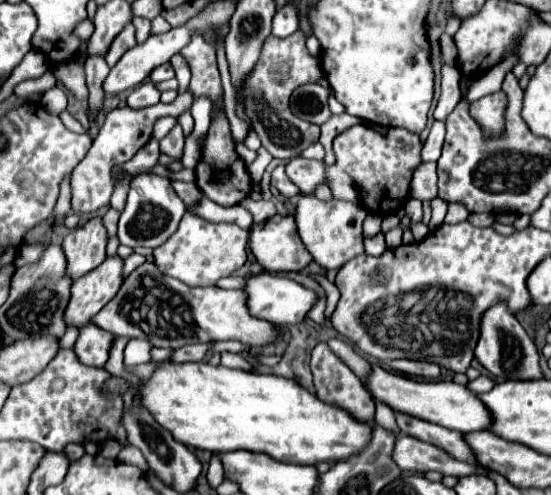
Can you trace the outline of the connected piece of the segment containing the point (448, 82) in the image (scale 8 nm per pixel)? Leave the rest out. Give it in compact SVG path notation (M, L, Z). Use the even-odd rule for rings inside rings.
M443 65L443 81L441 81L441 97L439 97L439 103L435 107L435 119L443 119L455 109L455 105L459 103L461 99L461 93L459 93L459 79L461 79L461 73L457 67L449 67L449 65Z

